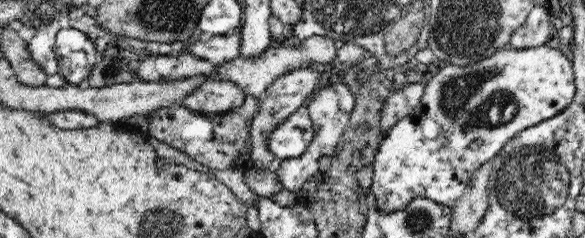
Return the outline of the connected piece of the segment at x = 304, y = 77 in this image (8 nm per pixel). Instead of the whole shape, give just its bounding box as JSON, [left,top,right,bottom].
[251,67,322,169]

